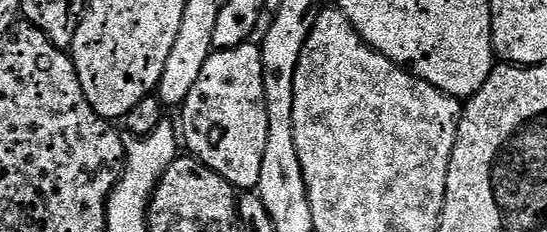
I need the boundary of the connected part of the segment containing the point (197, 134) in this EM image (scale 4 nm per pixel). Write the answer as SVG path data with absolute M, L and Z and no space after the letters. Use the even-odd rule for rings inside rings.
M259 44L213 51L178 113L183 144L188 144L187 152L201 161L207 172L222 175L237 191L252 191L259 186L266 134L270 131Z

